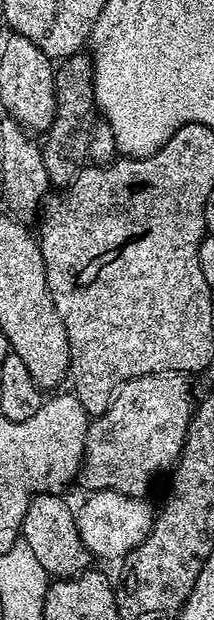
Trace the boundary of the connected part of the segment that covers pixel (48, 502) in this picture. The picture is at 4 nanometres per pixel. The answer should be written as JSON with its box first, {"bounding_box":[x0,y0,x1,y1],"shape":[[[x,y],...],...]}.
{"bounding_box":[20,492,91,578],"shape":[[[45,492],[37,496],[27,506],[27,514],[21,523],[20,539],[31,546],[35,559],[43,565],[43,570],[53,578],[77,576],[90,567],[91,553],[86,550],[77,529],[74,509],[65,505],[66,497],[61,494]]]}

